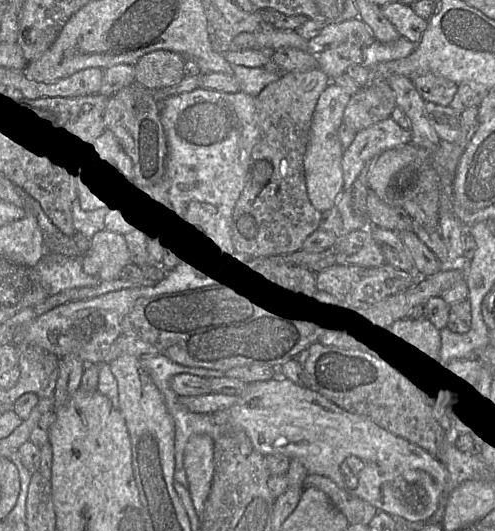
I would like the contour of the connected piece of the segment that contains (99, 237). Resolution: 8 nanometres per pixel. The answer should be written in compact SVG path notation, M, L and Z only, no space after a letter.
M104 229L93 235L90 250L81 259L86 274L111 281L120 278L130 255L122 233Z

